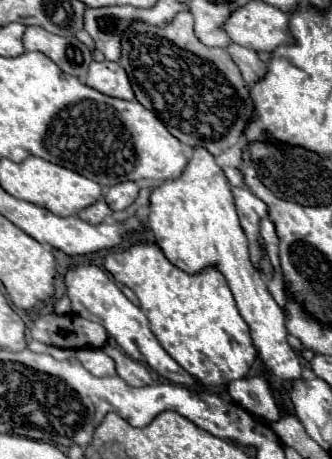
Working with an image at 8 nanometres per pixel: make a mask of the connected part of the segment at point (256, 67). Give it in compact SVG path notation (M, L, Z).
M230 43L226 47L226 51L232 57L232 61L238 65L238 69L242 71L242 77L244 77L244 81L248 85L252 85L252 83L256 83L258 79L264 77L266 65L260 61L260 57L258 57L256 51L246 49L242 45L236 45L236 43Z

